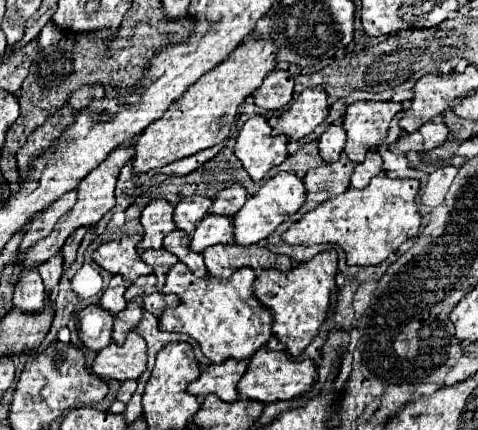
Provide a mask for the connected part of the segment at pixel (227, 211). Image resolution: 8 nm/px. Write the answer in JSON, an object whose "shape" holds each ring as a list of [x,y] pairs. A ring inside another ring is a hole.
{"shape":[[[235,183],[235,185],[217,193],[217,197],[213,199],[213,205],[209,207],[209,213],[233,217],[243,207],[245,199],[247,199],[247,191]]]}

